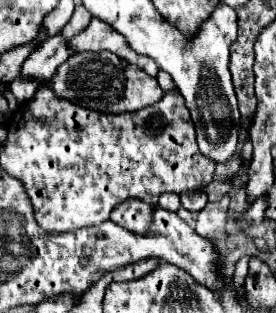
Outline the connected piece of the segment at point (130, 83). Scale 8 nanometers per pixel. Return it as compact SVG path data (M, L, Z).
M78 52L72 54L52 76L52 90L56 96L68 98L74 104L92 108L104 114L136 112L140 108L156 104L164 92L156 84L156 78L148 76L144 70L128 64L112 52Z

